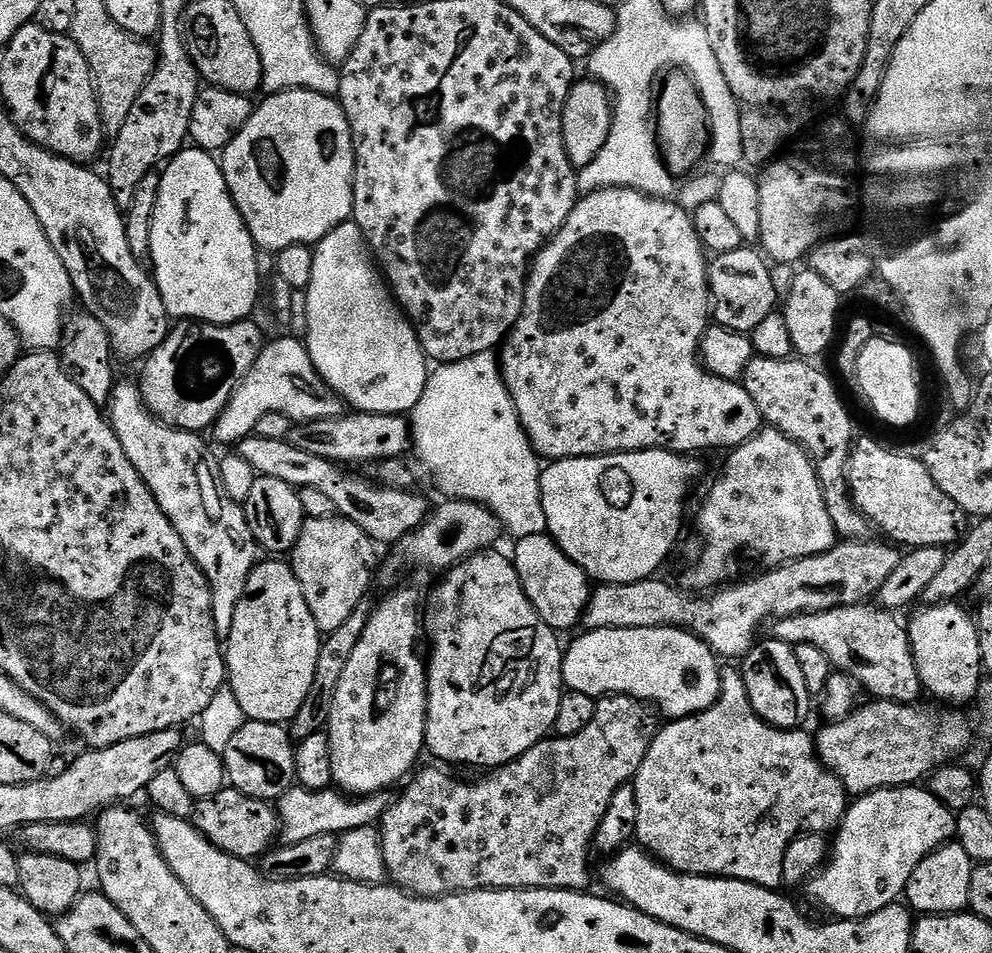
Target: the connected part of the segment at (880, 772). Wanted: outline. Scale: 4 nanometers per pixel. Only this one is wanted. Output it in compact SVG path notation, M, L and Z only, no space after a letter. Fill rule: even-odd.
M876 700L869 708L857 707L843 720L825 723L825 728L815 733L816 753L839 778L849 797L859 798L879 788L919 785L937 768L960 758L971 746L974 724L960 713L963 711L944 710L939 716L920 707Z

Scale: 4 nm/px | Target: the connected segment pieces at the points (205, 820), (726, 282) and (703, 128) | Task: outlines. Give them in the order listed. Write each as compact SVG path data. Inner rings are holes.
M226 786L218 794L199 801L194 813L196 830L218 850L239 860L255 861L277 843L280 818L277 809L267 800L250 798L238 789Z
M752 246L716 256L708 266L711 319L724 328L751 334L754 326L766 319L766 314L777 311L776 284L768 267L769 261Z
M676 70L668 78L664 89L661 92L659 89L658 92L658 115L655 117L654 124L658 129L658 144L662 149L662 159L668 165L669 172L680 178L691 173L695 169L692 167L703 156L705 159L710 148L710 125L708 112L704 109L704 100L692 77L683 71ZM659 112L660 117L658 117Z

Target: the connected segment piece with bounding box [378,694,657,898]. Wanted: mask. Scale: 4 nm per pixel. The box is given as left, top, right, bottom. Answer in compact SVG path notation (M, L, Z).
M617 694L604 696L597 699L594 710L594 722L582 730L582 734L573 736L557 736L540 740L526 754L522 754L518 760L512 760L501 768L489 771L481 780L473 784L467 784L456 776L451 776L443 767L428 768L425 772L417 771L407 781L408 789L397 800L393 799L384 811L384 817L379 822L380 845L382 846L382 858L386 862L388 880L395 887L411 892L413 896L453 896L455 892L477 892L483 888L568 888L571 892L579 892L587 889L588 884L588 855L594 852L596 831L602 822L602 814L610 806L610 798L622 786L632 784L635 781L638 770L642 766L642 758L646 758L646 750L650 750L650 742L657 727L657 717L653 709L644 701L634 696Z

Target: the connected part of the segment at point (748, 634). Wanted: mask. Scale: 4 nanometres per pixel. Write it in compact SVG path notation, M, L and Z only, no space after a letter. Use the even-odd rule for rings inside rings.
M871 540L838 542L822 554L764 570L757 580L733 583L711 594L689 594L679 587L671 588L661 578L629 584L600 584L591 589L582 624L590 632L603 628L686 628L708 643L717 657L739 661L758 642L763 624L768 626L798 614L871 601L886 578L898 570L902 559L899 547L888 542L874 544Z

